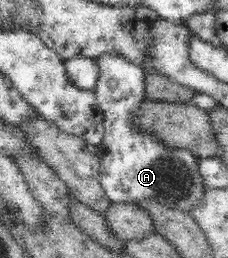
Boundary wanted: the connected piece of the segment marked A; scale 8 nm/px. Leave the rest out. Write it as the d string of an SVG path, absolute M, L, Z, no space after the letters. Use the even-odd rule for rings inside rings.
M103 55L96 59L99 65L100 77L97 86L94 88L99 110L103 113L105 134L99 144L99 182L106 197L112 203L132 202L138 203L142 200L155 200L158 204L190 213L194 208L202 206L204 192L208 189L204 185L197 156L186 149L174 149L164 145L160 139L156 139L152 133L138 131L134 125L135 113L147 102L146 97L146 76L141 67L132 62L118 57L118 55Z

